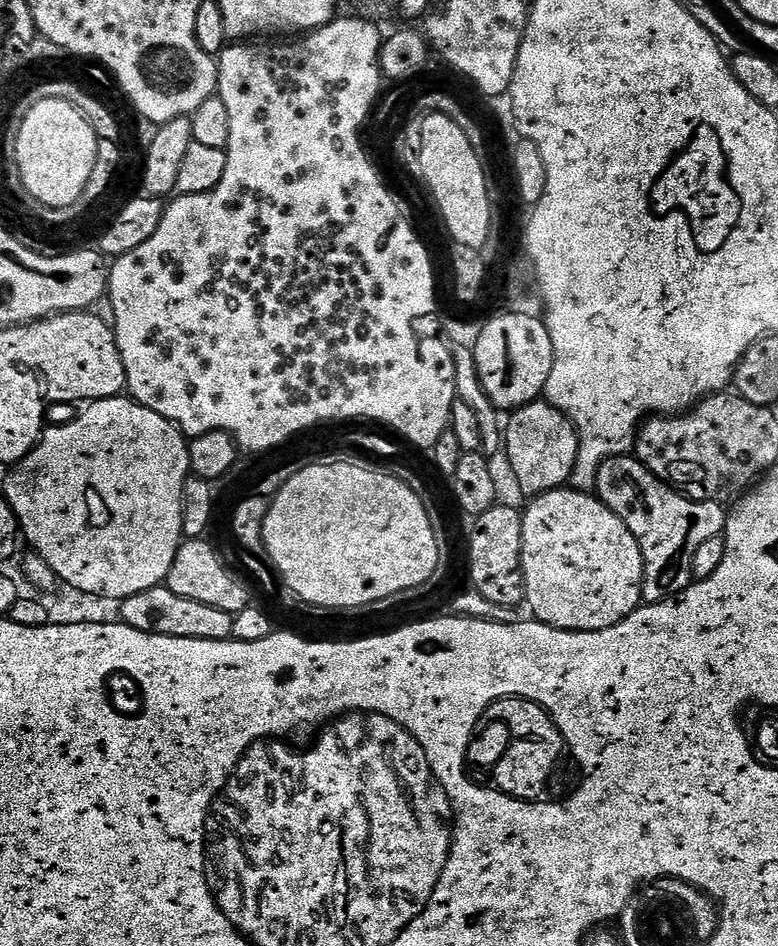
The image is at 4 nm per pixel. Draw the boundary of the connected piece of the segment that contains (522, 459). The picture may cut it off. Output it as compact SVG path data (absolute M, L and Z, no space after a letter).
M533 402L524 408L515 409L506 420L502 432L502 448L508 451L508 464L512 467L512 476L516 484L525 492L525 497L535 498L544 492L553 492L555 488L565 487L571 481L572 471L576 465L576 455L580 453L580 439L576 428L563 416L554 405L547 402Z

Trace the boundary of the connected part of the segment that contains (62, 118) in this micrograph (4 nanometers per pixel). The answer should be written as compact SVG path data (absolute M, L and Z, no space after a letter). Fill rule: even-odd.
M70 100L38 102L23 115L14 151L14 163L26 190L50 208L68 207L83 197L94 174L97 137L87 117Z

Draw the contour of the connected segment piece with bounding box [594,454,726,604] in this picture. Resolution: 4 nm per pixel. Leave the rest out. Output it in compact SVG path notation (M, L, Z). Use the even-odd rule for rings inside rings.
M635 455L612 456L609 460L604 460L602 466L596 472L595 495L599 496L603 502L634 534L638 546L642 550L644 559L644 604L657 604L663 600L668 600L672 596L677 596L682 590L686 590L692 579L692 559L694 550L702 546L702 542L721 535L724 530L726 519L726 508L723 503L714 500L691 500L689 496L683 496L677 492L671 484L666 484L658 479L654 473Z

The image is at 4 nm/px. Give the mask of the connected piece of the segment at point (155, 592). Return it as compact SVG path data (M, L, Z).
M167 586L142 590L142 594L130 594L119 601L119 623L146 634L158 634L170 638L194 638L195 640L232 639L233 613L206 606L206 602L194 602L194 598L182 598Z

